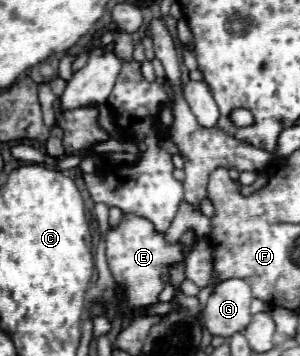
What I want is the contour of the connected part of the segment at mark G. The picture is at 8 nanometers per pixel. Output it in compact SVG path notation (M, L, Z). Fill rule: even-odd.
M230 278L216 284L204 308L208 332L212 336L230 338L232 334L244 330L252 320L250 302L252 292L244 280Z

